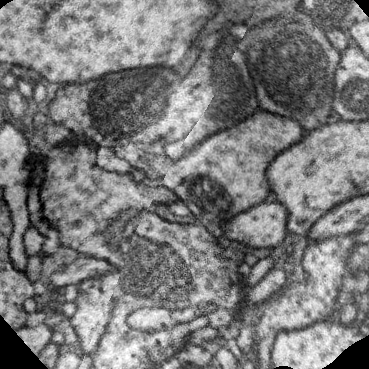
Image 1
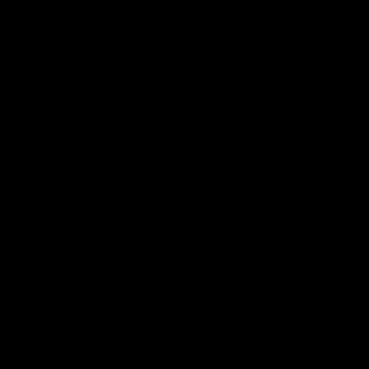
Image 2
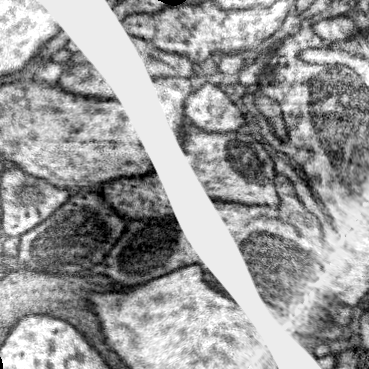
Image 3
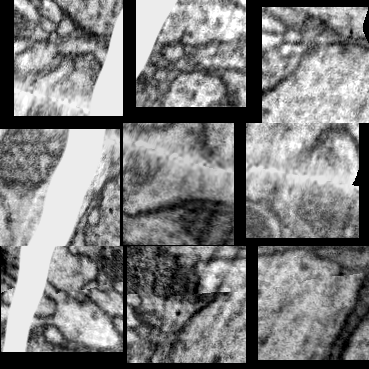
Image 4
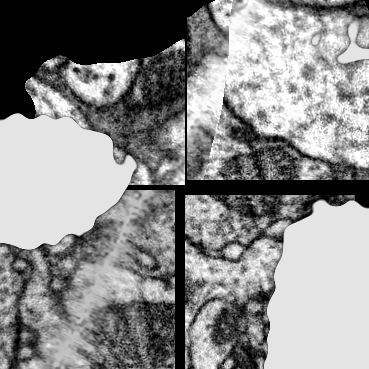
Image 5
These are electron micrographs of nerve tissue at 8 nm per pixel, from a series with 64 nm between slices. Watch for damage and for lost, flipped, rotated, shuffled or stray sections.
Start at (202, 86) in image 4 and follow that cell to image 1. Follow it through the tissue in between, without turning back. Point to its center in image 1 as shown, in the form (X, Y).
(265, 223)

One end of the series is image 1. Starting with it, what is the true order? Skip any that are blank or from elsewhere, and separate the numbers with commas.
1, 3, 4, 5

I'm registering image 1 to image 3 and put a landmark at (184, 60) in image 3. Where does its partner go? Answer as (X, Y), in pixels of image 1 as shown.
(313, 246)

